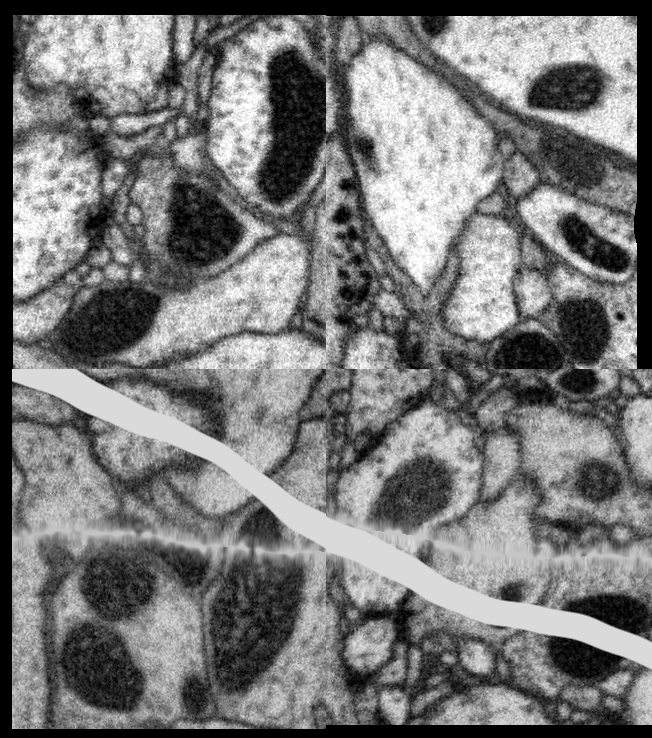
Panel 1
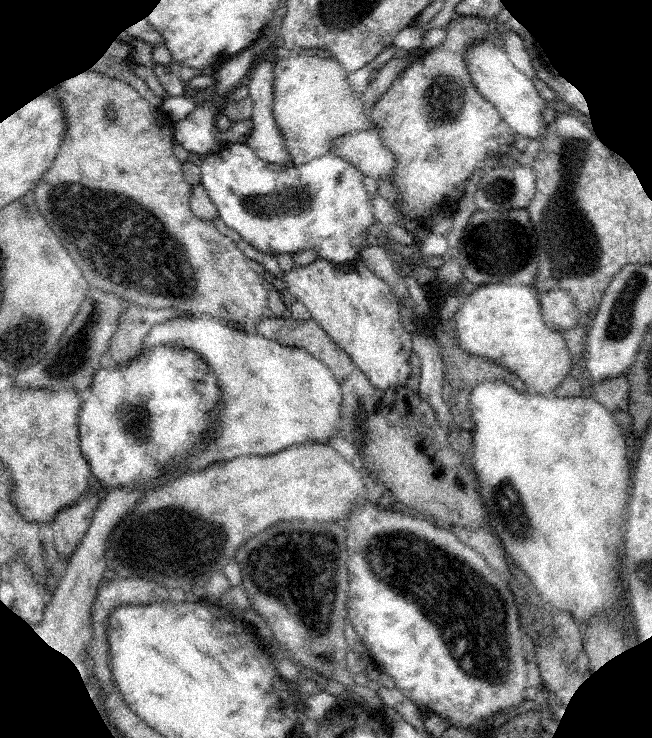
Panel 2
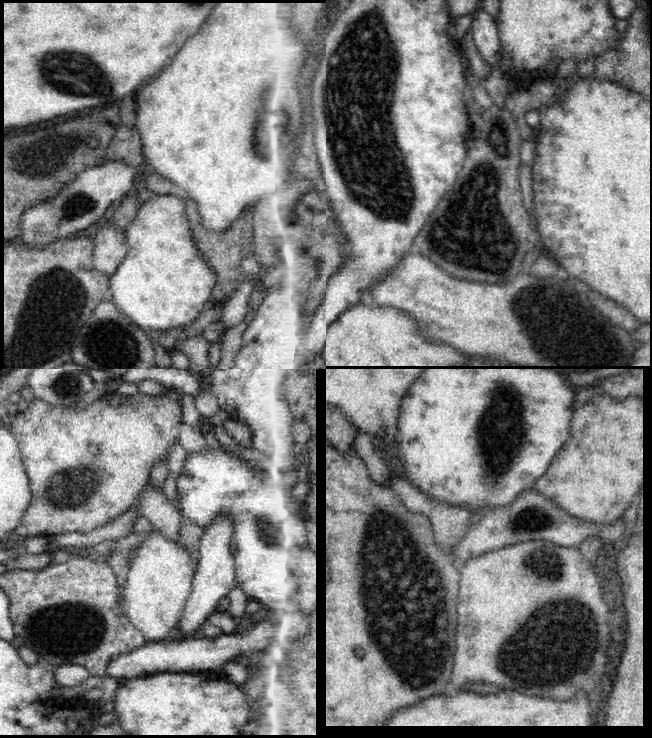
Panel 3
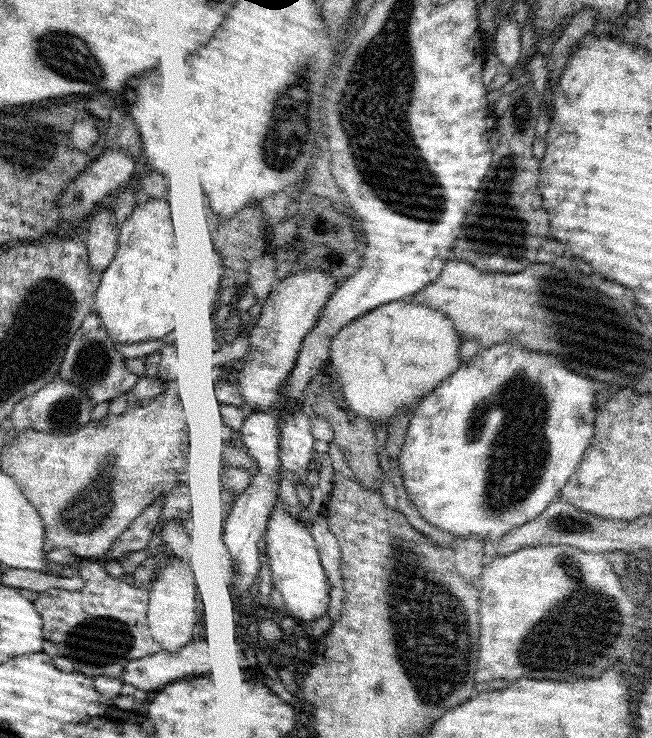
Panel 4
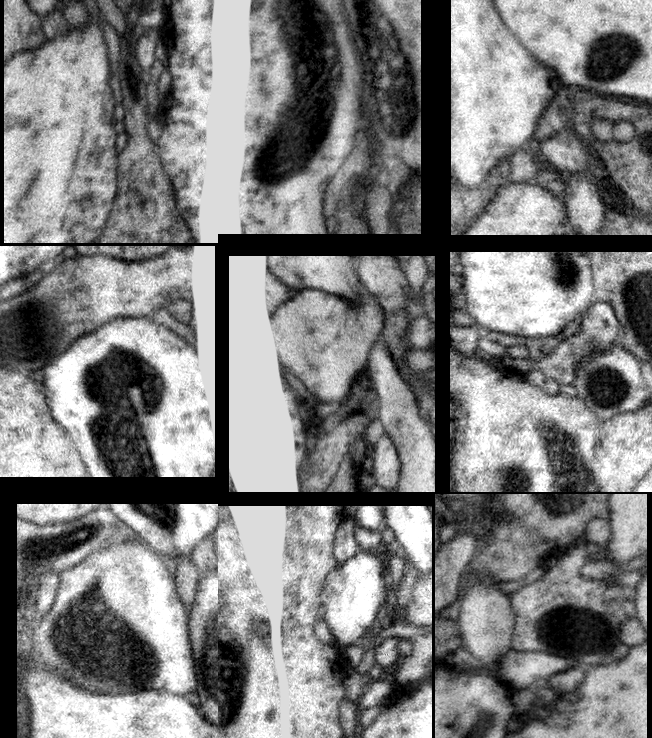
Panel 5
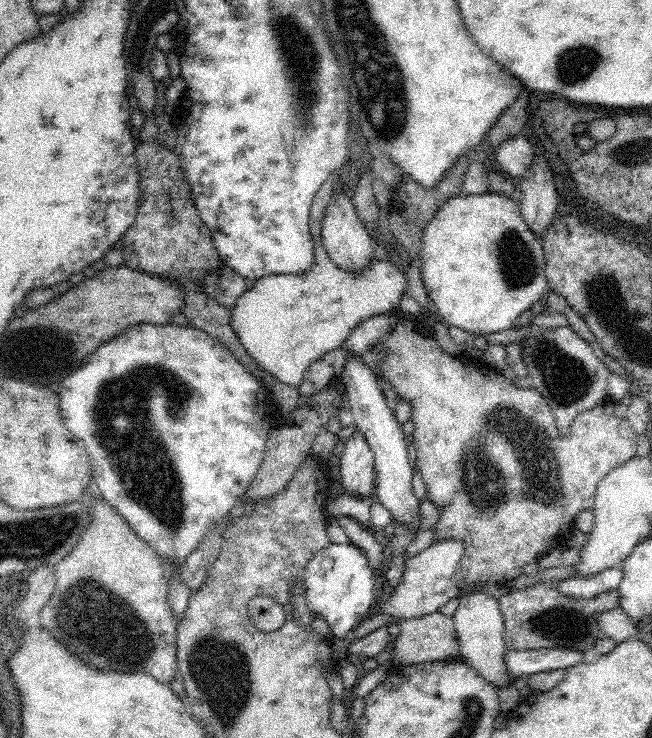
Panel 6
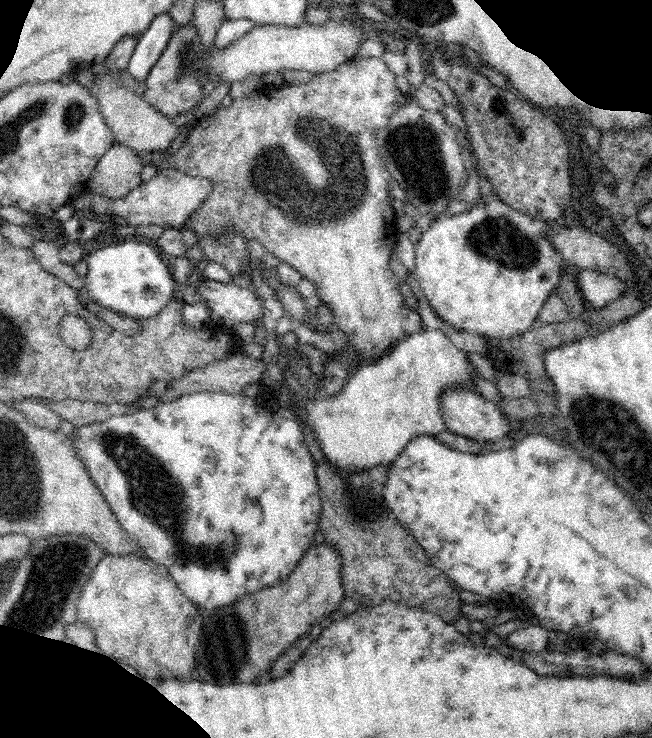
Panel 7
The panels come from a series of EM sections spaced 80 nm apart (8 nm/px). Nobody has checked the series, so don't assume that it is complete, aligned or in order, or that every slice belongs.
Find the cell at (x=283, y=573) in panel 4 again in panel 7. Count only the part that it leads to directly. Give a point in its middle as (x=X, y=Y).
(x=129, y=276)

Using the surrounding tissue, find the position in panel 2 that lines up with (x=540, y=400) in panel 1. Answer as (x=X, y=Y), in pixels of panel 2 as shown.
(x=453, y=187)

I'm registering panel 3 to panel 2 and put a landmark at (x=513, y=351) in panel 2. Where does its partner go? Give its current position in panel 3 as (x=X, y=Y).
(x=168, y=258)

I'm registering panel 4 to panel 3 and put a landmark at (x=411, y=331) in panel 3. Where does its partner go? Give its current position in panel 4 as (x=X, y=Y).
(x=436, y=338)

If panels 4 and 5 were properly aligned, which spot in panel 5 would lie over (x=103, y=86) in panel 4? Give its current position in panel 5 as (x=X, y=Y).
(x=580, y=86)

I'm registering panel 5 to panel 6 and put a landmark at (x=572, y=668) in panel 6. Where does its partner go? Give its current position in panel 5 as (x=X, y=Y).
(x=584, y=668)

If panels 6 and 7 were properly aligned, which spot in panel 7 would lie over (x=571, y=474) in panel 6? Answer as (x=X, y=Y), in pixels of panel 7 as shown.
(x=324, y=102)

